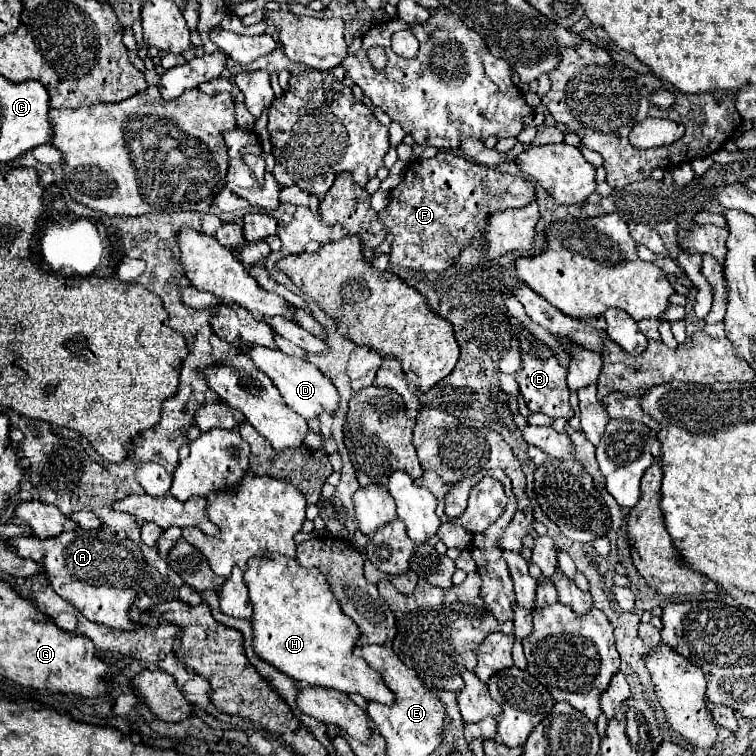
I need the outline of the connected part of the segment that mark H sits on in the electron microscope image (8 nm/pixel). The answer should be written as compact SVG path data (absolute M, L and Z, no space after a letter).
M259 556L247 562L243 580L253 606L253 650L261 660L267 660L267 664L297 682L393 704L393 692L385 686L381 674L365 660L353 656L355 640L359 638L357 626L343 614L325 576L317 568L305 570L287 556Z

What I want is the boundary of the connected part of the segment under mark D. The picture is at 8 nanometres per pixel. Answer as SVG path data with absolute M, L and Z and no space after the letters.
M247 344L247 356L253 360L253 364L261 372L265 372L273 380L273 384L285 398L285 404L297 414L301 414L303 418L317 418L321 412L329 412L329 414L337 412L337 406L339 406L337 388L313 364L297 356L287 356L281 350L271 350L271 348L261 348L261 346L251 346L251 344Z

